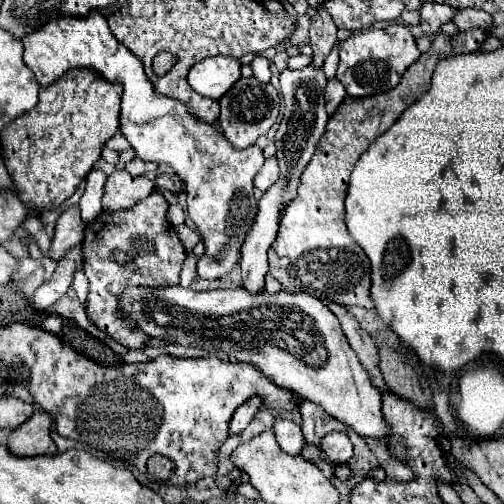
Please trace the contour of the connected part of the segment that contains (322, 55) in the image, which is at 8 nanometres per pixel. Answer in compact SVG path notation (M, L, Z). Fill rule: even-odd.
M322 9L316 13L316 17L310 19L310 45L314 49L312 55L312 65L322 65L332 47L336 45L336 31L338 27L334 25L332 17Z

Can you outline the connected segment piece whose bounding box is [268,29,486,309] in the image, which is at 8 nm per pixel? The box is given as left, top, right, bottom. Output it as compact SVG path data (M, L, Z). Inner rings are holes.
M482 29L460 31L452 37L440 33L434 37L430 49L422 53L410 69L406 69L402 81L394 89L362 99L346 97L340 103L340 107L328 121L324 137L320 139L320 149L316 149L312 161L308 163L308 169L304 169L302 173L298 197L284 209L280 233L268 251L270 273L276 281L280 281L282 289L300 289L304 293L320 297L322 301L336 301L348 307L374 307L370 295L370 259L352 239L344 221L344 199L350 173L360 155L370 147L370 143L380 137L402 115L402 111L416 101L418 95L424 95L430 89L430 77L436 63L456 53L478 51L484 39L486 33ZM318 249L336 249L336 255L308 255L310 251Z

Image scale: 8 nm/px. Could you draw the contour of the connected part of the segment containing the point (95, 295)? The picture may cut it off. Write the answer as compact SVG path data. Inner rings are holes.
M158 187L152 189L152 193L136 203L130 209L122 209L122 211L102 211L102 217L96 219L94 223L90 223L84 231L84 273L90 281L90 295L88 295L88 305L86 305L86 315L88 319L106 335L110 335L114 341L118 341L120 345L128 347L128 349L144 349L150 341L150 335L146 335L142 329L138 329L136 321L132 321L130 317L126 317L120 311L120 303L118 297L122 295L122 291L130 285L136 287L170 287L170 285L178 285L180 281L180 269L184 265L186 259L186 251L182 241L178 239L174 227L168 223L166 219L168 213L168 201L164 199L164 195L158 191Z

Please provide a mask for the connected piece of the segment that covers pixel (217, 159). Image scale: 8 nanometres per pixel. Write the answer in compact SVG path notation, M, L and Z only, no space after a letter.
M92 11L86 17L64 15L56 21L48 21L26 35L22 43L22 59L34 71L36 81L42 87L74 67L92 67L104 79L124 85L120 131L142 161L168 163L174 167L176 175L186 181L188 217L196 223L206 245L206 253L198 261L196 271L202 279L226 277L238 263L240 241L244 239L244 233L248 233L248 225L252 225L252 217L256 215L258 203L252 197L252 179L262 169L262 149L256 145L250 145L244 151L232 149L214 125L192 117L180 101L154 93L144 67L116 41L100 11Z

